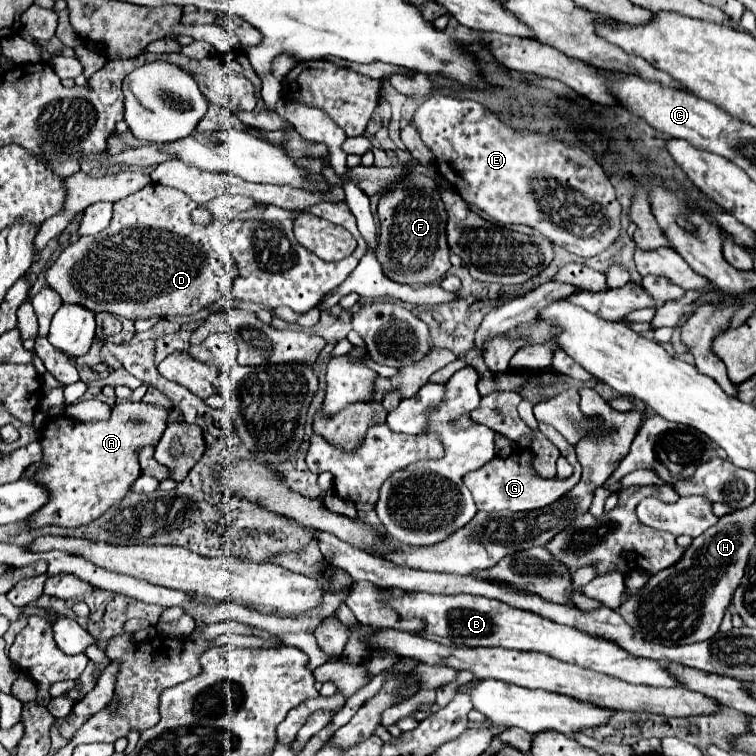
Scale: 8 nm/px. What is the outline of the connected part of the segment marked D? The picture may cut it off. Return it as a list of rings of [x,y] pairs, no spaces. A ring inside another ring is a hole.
[[[151,183],[113,205],[113,219],[107,229],[97,235],[79,237],[75,243],[65,247],[59,259],[49,267],[47,283],[59,291],[63,303],[79,303],[93,313],[109,311],[131,321],[199,313],[201,309],[207,309],[221,301],[235,283],[233,276],[237,275],[239,267],[229,251],[225,227],[237,219],[239,213],[249,211],[257,205],[261,203],[243,195],[217,197],[207,203],[207,209],[213,215],[213,223],[207,227],[195,227],[191,223],[191,211],[197,205],[177,189]]]

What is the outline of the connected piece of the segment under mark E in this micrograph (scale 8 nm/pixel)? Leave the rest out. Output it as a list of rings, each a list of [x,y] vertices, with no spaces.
[[[439,93],[415,111],[413,121],[437,155],[439,173],[445,171],[457,193],[495,221],[533,227],[579,257],[599,255],[619,237],[621,205],[605,171],[589,153],[553,137],[515,131],[485,105]]]

